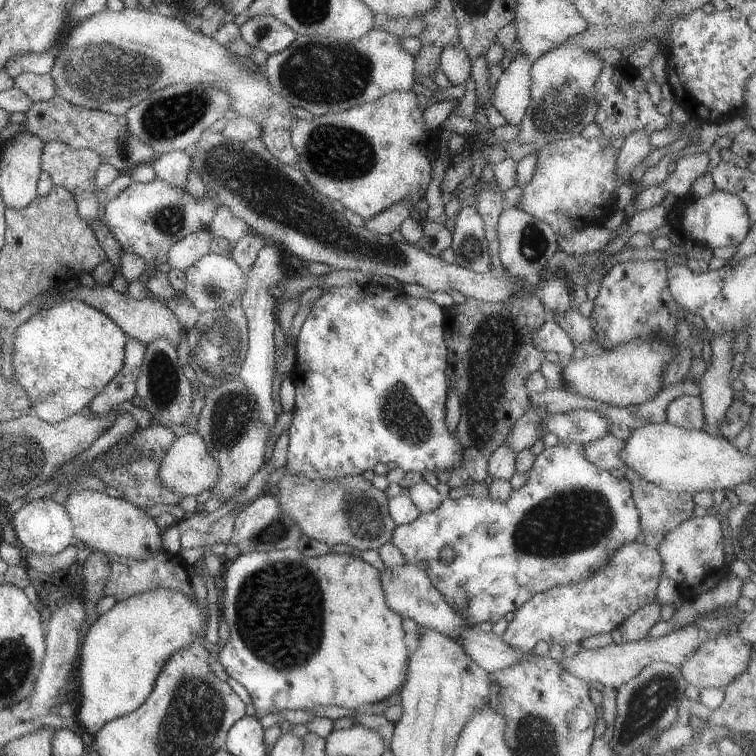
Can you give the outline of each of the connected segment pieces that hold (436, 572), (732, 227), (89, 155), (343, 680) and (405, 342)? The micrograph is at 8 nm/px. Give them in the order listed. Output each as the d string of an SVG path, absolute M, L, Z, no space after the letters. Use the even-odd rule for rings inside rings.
M558 441L558 444L546 447L540 454L535 456L530 472L527 472L528 479L517 490L511 492L508 500L497 501L492 498L481 499L466 495L460 499L444 497L442 504L429 513L420 513L419 517L411 523L397 525L392 533L392 544L395 544L402 552L406 563L420 566L420 563L427 562L424 566L432 584L442 593L446 602L459 614L464 614L471 626L479 626L482 622L498 622L508 612L518 610L526 601L529 601L535 594L549 591L558 585L571 585L572 583L587 581L600 569L609 564L613 554L626 543L640 539L641 516L634 499L632 498L631 484L626 477L617 478L610 474L610 471L598 468L586 460L583 453L583 445L575 442ZM446 545L452 545L455 550L455 559L449 565L441 563L440 553Z
M716 188L704 198L696 197L694 202L688 202L682 216L681 234L685 239L709 246L711 249L724 246L738 247L746 238L752 225L742 199L735 194Z
M58 141L45 143L42 167L51 176L56 186L72 192L74 189L86 189L89 193L98 193L94 177L101 158L90 149L71 149Z
M297 546L240 553L226 570L220 596L221 618L228 622L229 637L218 653L218 661L249 692L258 719L274 712L320 705L361 710L403 687L402 672L409 657L403 618L387 605L381 572L360 556L330 552L304 557Z
M368 283L353 284L347 287L324 288L323 293L313 303L311 312L303 323L300 334L295 338L295 365L289 377L295 386L295 403L293 417L287 421L290 428L287 462L288 471L301 474L310 480L335 479L346 475L362 475L365 470L372 469L378 462L388 464L422 464L422 460L430 460L430 470L438 474L440 470L452 472L462 460L462 447L445 423L446 414L446 372L447 372L447 344L445 341L445 311L432 299L416 299L404 292L393 291L385 284Z

